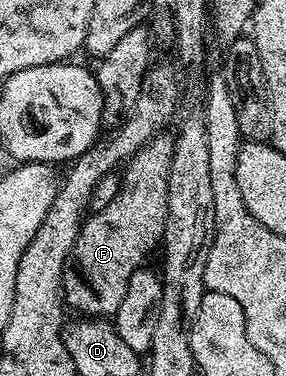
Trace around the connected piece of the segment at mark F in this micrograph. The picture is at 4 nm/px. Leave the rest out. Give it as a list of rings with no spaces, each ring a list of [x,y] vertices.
[[[169,135],[151,138],[135,156],[129,158],[115,199],[107,203],[107,207],[86,216],[73,244],[72,268],[65,274],[65,303],[70,310],[78,309],[81,312],[78,314],[89,319],[112,318],[119,311],[119,303],[123,303],[123,295],[127,295],[131,275],[148,262],[145,260],[152,255],[153,248],[156,250],[162,244],[168,213],[168,172],[171,171],[173,143],[174,138]]]

